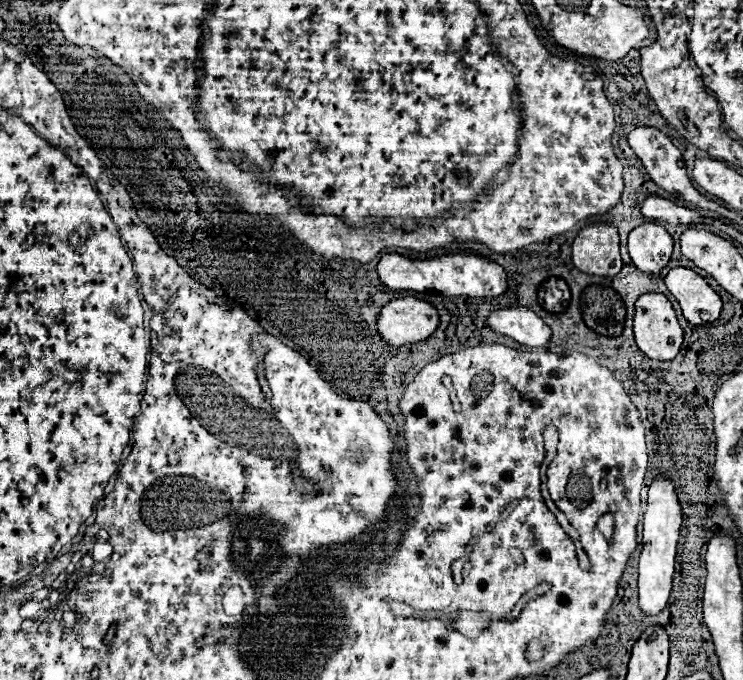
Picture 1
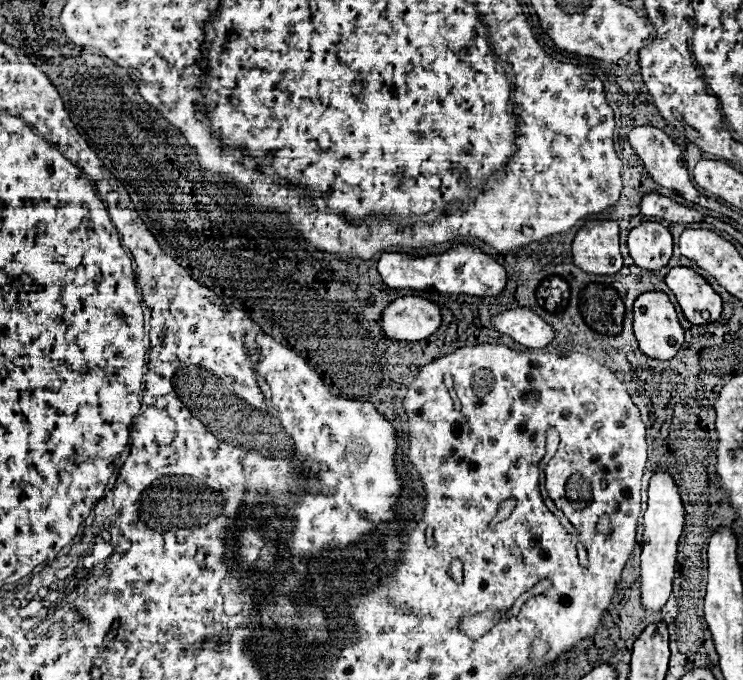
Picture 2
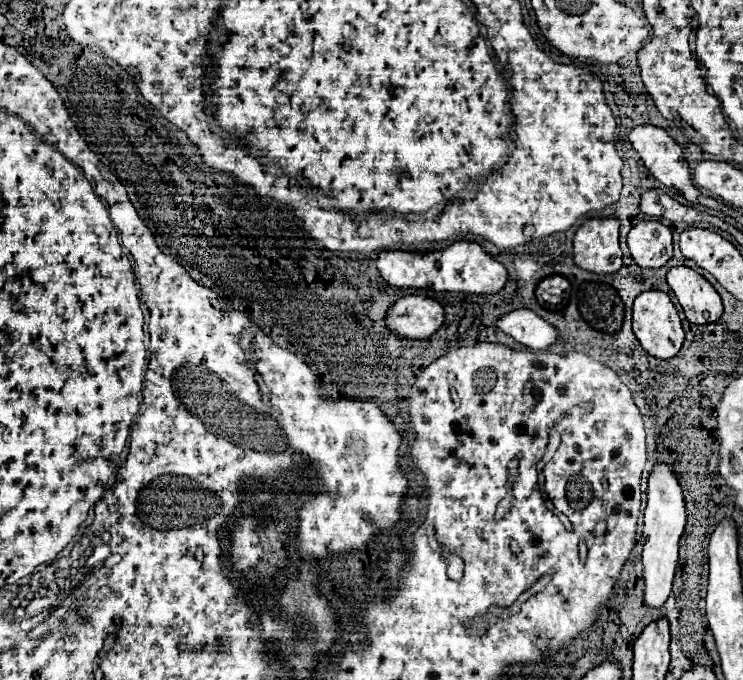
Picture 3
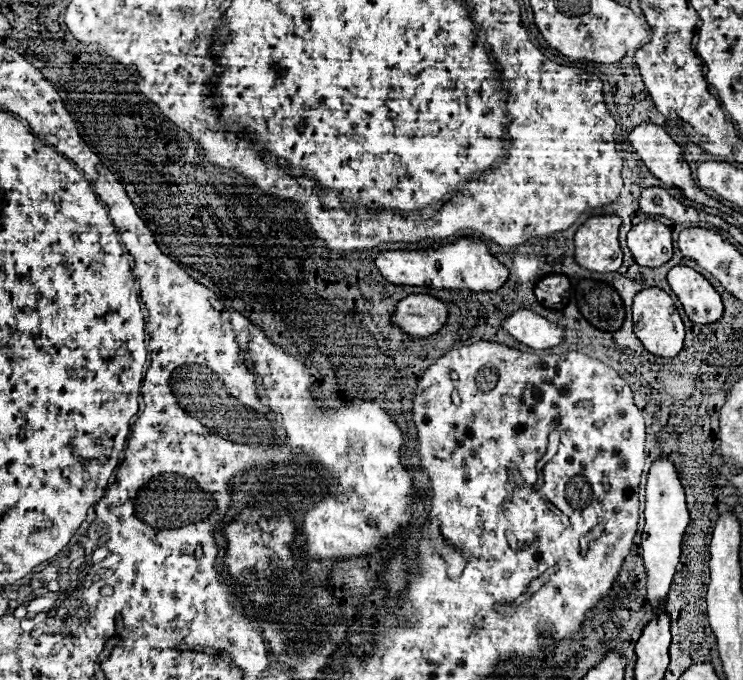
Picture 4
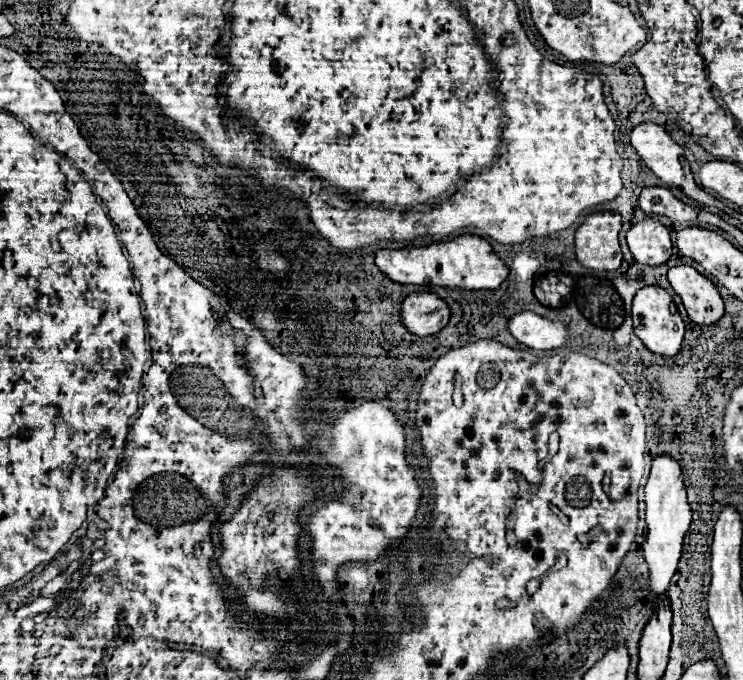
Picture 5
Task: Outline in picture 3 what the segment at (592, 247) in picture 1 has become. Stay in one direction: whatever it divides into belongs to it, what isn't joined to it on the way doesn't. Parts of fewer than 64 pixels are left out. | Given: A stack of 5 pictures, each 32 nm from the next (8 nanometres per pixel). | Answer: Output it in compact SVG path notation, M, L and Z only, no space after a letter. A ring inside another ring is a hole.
M616 218L586 220L574 238L574 262L582 270L596 274L614 274L622 268Z

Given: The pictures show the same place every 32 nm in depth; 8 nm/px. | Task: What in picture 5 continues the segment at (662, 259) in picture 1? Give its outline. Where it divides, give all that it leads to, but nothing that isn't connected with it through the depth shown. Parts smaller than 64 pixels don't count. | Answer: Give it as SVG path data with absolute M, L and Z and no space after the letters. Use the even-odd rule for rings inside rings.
M646 218L634 224L626 234L630 252L638 264L660 266L672 256L672 240L670 228L660 224L658 220Z

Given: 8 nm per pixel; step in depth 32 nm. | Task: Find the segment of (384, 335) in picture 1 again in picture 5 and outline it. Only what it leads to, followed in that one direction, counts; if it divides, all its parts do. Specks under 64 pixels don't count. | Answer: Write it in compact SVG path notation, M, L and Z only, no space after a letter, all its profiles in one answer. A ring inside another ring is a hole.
M416 292L400 304L402 326L416 336L430 336L440 332L450 320L450 308L436 294Z

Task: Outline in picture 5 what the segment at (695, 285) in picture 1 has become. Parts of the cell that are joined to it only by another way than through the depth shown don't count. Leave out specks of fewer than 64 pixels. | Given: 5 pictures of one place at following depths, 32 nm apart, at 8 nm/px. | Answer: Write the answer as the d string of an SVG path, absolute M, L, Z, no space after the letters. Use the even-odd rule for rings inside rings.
M690 266L668 270L668 282L682 298L682 304L694 324L714 324L724 316L724 302L718 288Z

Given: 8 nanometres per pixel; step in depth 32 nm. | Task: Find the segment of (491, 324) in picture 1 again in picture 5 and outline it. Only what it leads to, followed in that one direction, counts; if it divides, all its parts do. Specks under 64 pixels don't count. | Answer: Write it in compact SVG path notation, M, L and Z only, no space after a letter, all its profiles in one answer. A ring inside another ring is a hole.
M530 310L514 314L506 328L510 334L534 350L552 350L560 348L568 340L568 328L562 322L552 322L544 316L538 316Z

